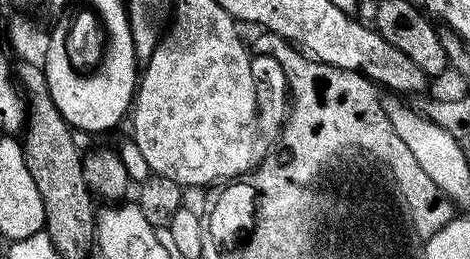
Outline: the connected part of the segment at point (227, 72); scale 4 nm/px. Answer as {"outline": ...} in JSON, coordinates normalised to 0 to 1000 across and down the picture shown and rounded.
{"outline":[[[491,66],[489,77],[398,77],[398,116],[402,116],[402,170],[357,170],[345,162],[336,170],[330,212],[306,251],[309,297],[296,309],[296,336],[289,344],[289,386],[279,421],[279,467],[283,463],[281,552],[296,564],[304,610],[313,610],[313,641],[328,683],[345,695],[362,695],[385,714],[387,730],[402,726],[445,726],[451,710],[479,718],[489,703],[502,703],[528,683],[545,664],[557,629],[566,622],[568,568],[564,541],[555,529],[555,486],[560,459],[549,432],[543,313],[536,297],[534,255],[538,216],[521,189],[521,170],[513,158],[513,112],[506,77]]]}

